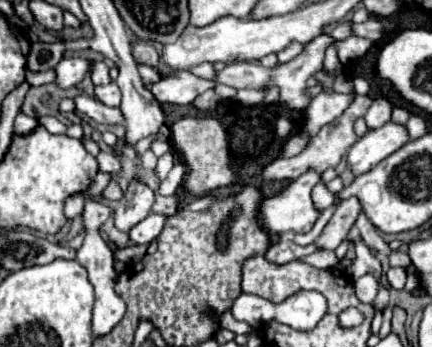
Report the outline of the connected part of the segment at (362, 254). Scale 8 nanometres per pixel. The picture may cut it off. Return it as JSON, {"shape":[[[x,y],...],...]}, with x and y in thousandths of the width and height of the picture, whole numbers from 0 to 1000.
{"shape":[[[824,695],[819,706],[824,706],[824,746],[810,764],[810,775],[806,775],[815,804],[838,798],[843,787],[861,787],[866,798],[880,798],[884,793],[884,764],[870,746],[870,735],[838,695]]]}

